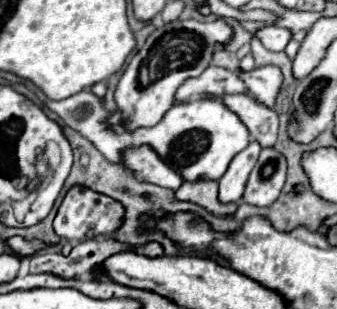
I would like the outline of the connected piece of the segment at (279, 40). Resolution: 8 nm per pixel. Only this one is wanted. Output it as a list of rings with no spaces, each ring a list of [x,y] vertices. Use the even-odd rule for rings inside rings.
[[[264,26],[256,32],[256,38],[272,52],[280,52],[286,48],[288,40],[292,38],[292,34],[284,28],[278,28],[278,26]]]

